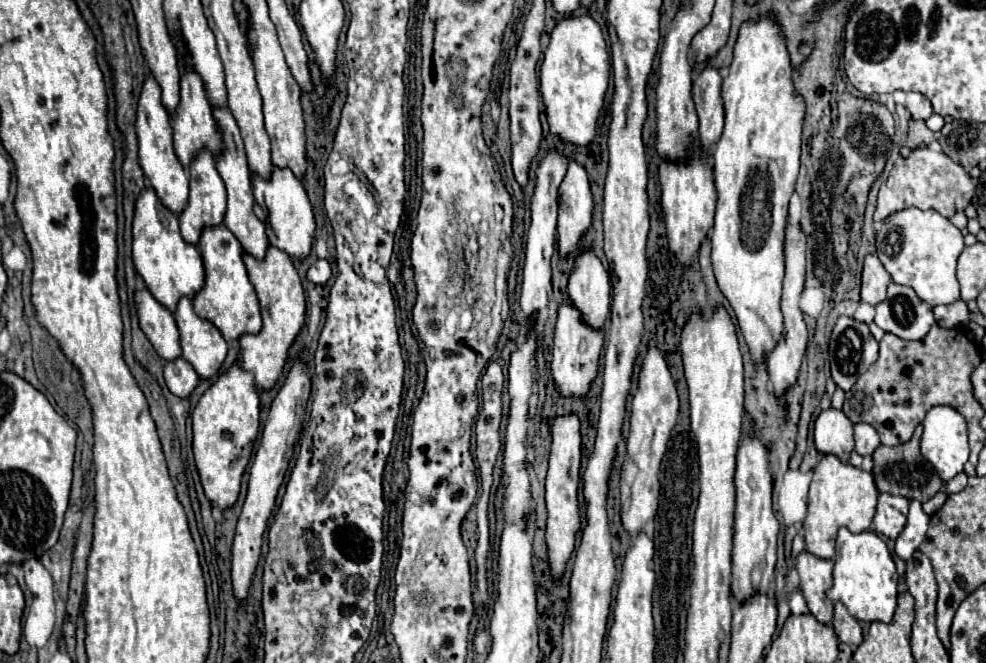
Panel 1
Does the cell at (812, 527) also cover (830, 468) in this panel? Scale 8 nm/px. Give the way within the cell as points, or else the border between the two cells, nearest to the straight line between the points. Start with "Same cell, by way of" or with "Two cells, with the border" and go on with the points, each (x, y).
Same cell, by way of (830, 513)

